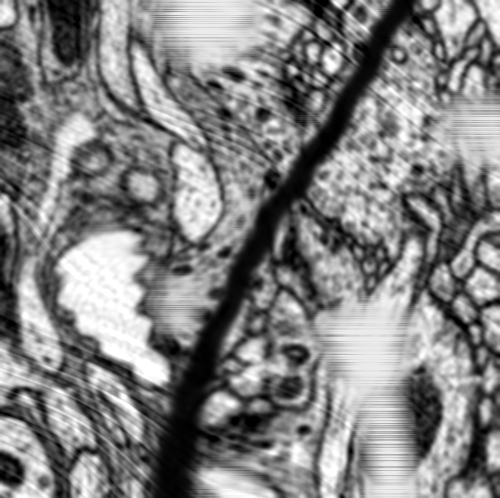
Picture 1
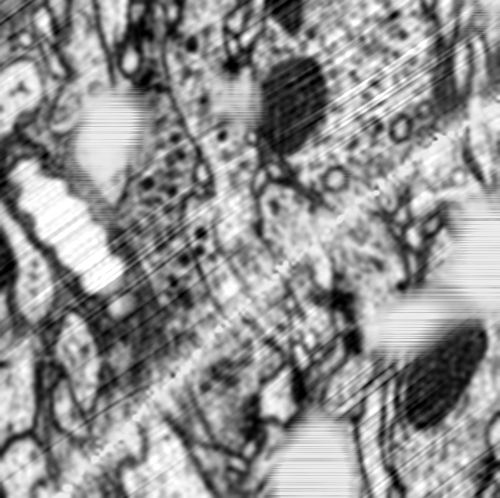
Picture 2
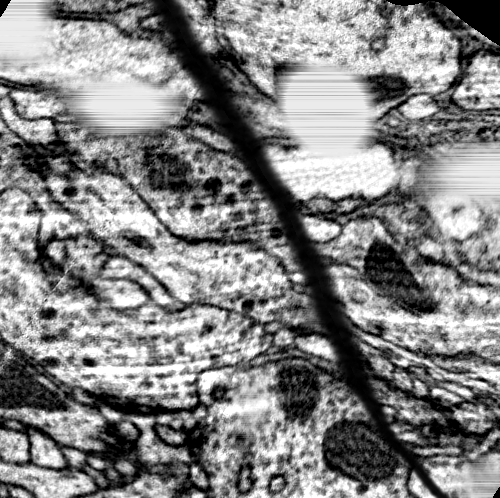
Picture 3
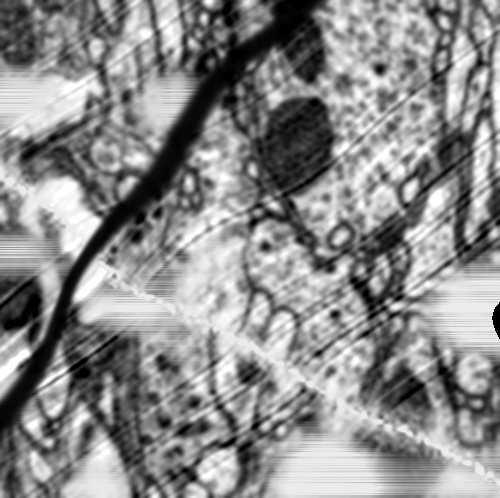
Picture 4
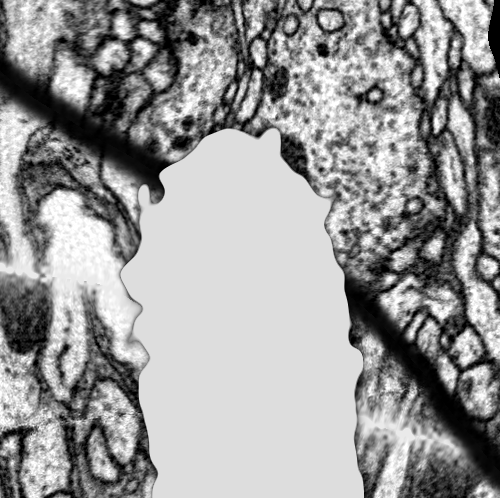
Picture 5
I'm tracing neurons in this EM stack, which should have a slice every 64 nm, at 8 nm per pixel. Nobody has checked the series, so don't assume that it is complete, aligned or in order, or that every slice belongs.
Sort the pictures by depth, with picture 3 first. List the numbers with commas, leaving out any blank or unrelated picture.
3, 4, 2, 5, 1

